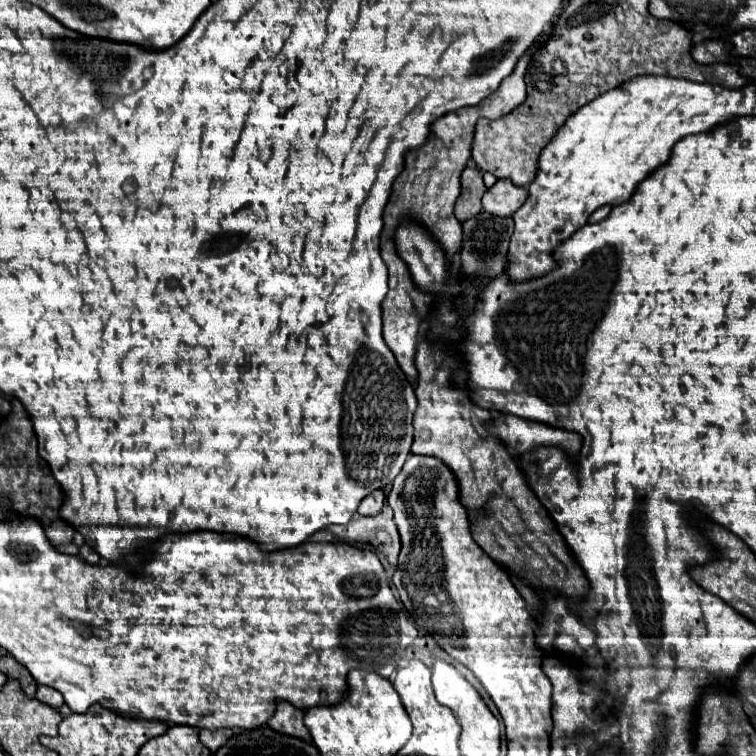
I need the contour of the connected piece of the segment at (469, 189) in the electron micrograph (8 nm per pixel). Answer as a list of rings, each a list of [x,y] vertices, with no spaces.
[[[469,164],[463,170],[461,186],[463,186],[463,190],[455,204],[455,216],[459,222],[465,222],[481,212],[481,198],[487,192],[487,186],[483,184],[481,170],[477,170],[477,166],[473,166],[473,164]]]

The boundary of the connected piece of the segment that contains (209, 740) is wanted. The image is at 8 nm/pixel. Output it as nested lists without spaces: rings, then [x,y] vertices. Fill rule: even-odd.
[[[199,730],[199,738],[201,742],[211,750],[215,752],[221,744],[225,744],[225,740],[233,736],[233,730]]]

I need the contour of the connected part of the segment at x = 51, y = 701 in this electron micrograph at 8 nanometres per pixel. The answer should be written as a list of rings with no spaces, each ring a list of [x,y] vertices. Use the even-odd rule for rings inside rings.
[[[39,686],[37,688],[37,700],[41,700],[43,704],[49,704],[51,708],[61,708],[63,706],[63,696],[49,686]]]

